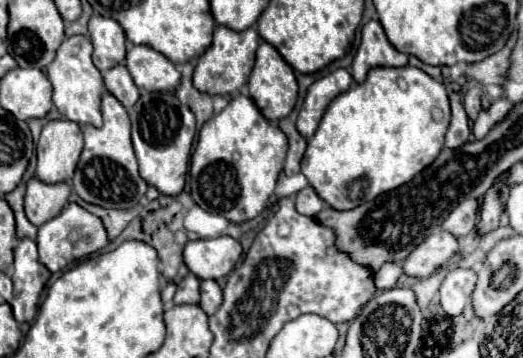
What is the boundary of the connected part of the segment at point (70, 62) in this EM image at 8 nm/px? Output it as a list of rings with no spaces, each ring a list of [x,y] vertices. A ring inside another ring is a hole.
[[[72,35],[66,37],[56,53],[56,59],[48,65],[48,79],[52,81],[54,95],[52,101],[58,107],[58,111],[76,123],[90,123],[94,127],[102,125],[102,115],[100,115],[100,101],[102,101],[102,91],[104,91],[104,81],[100,71],[92,63],[92,43],[90,37],[86,35]]]

